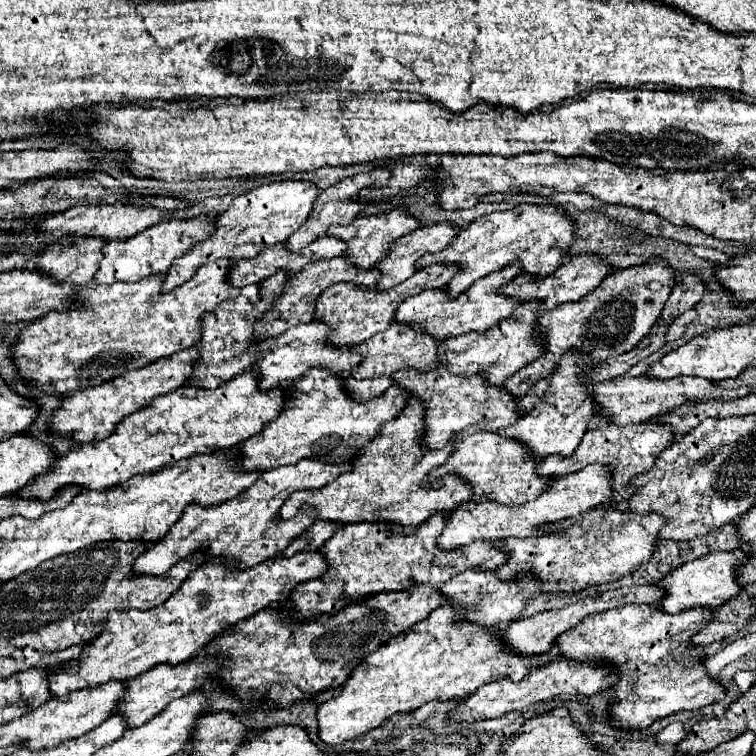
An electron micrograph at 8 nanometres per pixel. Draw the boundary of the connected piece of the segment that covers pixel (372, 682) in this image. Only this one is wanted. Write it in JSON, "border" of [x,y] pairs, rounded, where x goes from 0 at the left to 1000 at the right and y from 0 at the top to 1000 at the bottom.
{"border":[[[587,800],[537,837],[519,843],[519,848],[508,851],[466,888],[466,896],[452,909],[452,919],[421,935],[421,972],[434,985],[447,985],[505,959],[524,943],[553,938],[571,925],[606,925],[664,896],[688,901],[704,885],[741,874],[741,866],[738,853],[706,869],[677,864],[677,858],[667,853],[664,837],[619,821],[608,803]]]}

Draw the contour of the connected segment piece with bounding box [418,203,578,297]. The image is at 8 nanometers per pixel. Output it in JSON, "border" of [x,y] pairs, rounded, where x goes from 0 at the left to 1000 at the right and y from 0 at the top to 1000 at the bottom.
{"border":[[[688,269],[680,276],[656,279],[656,282],[638,284],[638,287],[627,290],[585,332],[566,335],[566,337],[556,340],[553,356],[561,356],[571,348],[603,348],[603,351],[608,351],[611,361],[606,361],[590,377],[590,385],[595,388],[595,393],[608,390],[627,372],[632,372],[632,369],[638,369],[653,358],[661,358],[664,353],[680,348],[680,345],[688,345],[693,358],[698,358],[698,361],[730,364],[730,358],[741,353],[743,343],[751,340],[751,332],[754,332],[759,313],[762,313],[762,303],[765,303],[762,292],[754,290],[754,284],[746,274]]]}

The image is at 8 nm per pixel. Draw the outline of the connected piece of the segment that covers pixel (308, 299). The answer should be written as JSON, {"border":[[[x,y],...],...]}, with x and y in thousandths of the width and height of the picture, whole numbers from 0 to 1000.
{"border":[[[455,337],[429,343],[429,345],[413,345],[397,361],[392,361],[392,366],[386,366],[386,372],[381,372],[381,382],[376,382],[376,393],[370,393],[370,398],[365,398],[365,409],[360,409],[360,414],[349,417],[349,430],[344,430],[344,446],[349,446],[349,440],[354,440],[354,446],[368,446],[370,440],[381,438],[386,430],[410,427],[415,422],[415,403],[418,403],[423,388],[429,382],[439,380],[442,374],[471,372],[471,377],[497,380],[503,366],[505,366],[505,361],[497,353],[476,356],[476,353],[466,351],[460,345],[460,340],[455,340]]]}

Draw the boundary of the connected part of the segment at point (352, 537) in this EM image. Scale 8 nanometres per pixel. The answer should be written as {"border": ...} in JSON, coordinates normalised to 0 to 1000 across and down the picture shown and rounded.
{"border":[[[577,676],[548,702],[513,689],[452,694],[431,721],[421,724],[434,737],[439,753],[434,753],[429,763],[405,769],[386,782],[384,795],[389,798],[394,816],[407,819],[423,811],[444,811],[444,806],[452,806],[460,795],[489,790],[492,784],[503,784],[508,779],[542,779],[550,771],[582,776],[603,758],[614,758],[619,753],[661,753],[672,737],[667,729],[656,726],[653,718],[659,716],[632,713],[608,726],[579,724],[577,713],[593,692],[595,679],[598,676]]]}

